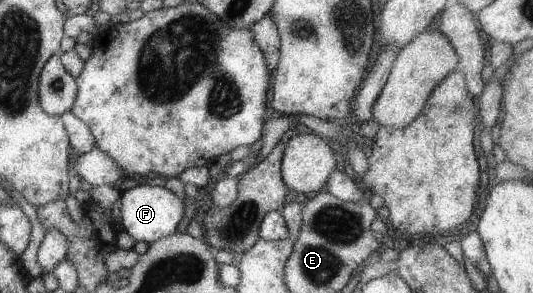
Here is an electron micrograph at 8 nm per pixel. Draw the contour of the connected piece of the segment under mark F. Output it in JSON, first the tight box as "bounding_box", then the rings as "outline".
{"bounding_box":[119,185,184,244],"outline":[[[136,185],[124,190],[119,196],[121,226],[135,242],[151,244],[157,239],[173,234],[184,213],[182,200],[164,186]]]}

